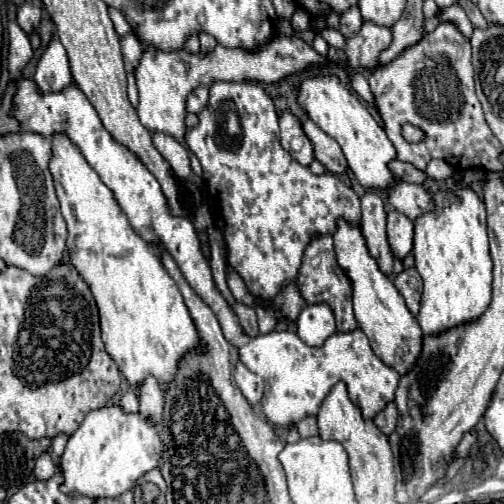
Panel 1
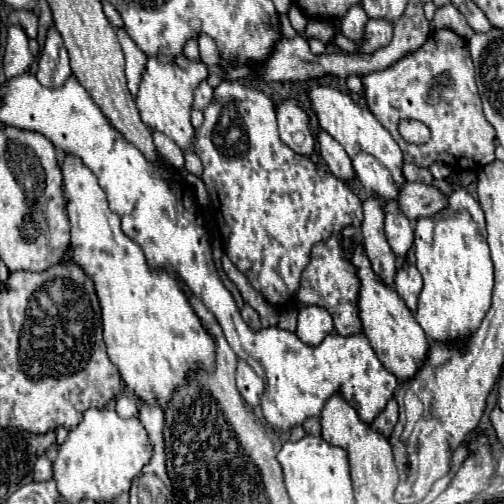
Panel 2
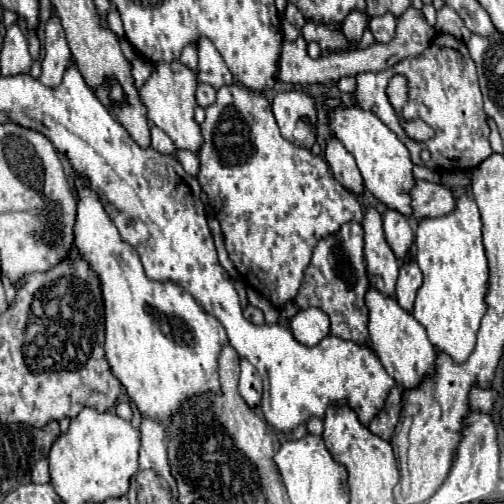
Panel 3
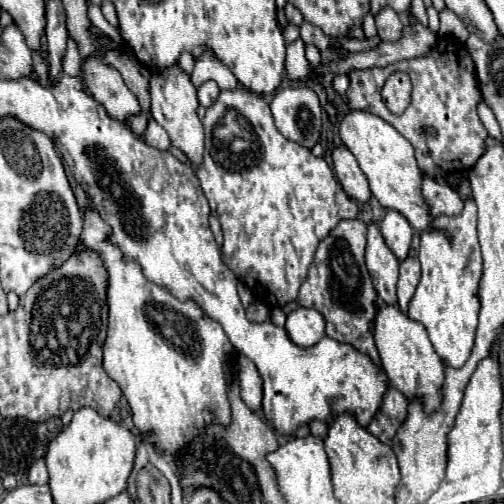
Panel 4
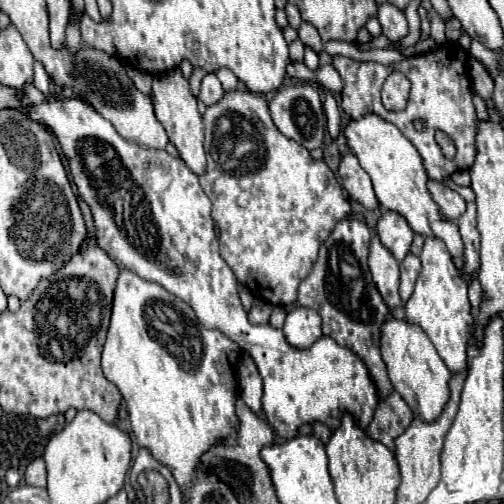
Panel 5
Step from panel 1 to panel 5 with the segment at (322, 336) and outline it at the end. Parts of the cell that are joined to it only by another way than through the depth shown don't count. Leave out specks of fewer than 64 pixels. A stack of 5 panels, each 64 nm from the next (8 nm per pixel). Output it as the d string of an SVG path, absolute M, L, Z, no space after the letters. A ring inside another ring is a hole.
M300 306L286 316L282 330L294 348L310 348L318 338L322 338L322 318L316 310Z

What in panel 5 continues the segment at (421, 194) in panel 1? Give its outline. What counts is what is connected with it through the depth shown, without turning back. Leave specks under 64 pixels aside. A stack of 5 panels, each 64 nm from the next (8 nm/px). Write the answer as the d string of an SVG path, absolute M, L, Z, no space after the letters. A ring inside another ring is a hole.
M428 180L428 192L430 192L430 196L434 198L434 202L438 204L442 216L446 216L448 220L458 220L458 218L464 214L466 202L464 202L464 198L462 198L458 192L454 192L452 188L444 186L442 182Z

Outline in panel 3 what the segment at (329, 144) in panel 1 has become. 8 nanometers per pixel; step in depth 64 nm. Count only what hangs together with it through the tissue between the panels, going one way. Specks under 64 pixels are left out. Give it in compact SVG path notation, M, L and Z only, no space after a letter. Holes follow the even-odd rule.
M336 138L326 140L324 156L326 156L326 162L328 162L334 178L340 180L340 184L344 184L344 188L348 188L350 192L360 194L362 192L362 176L354 162L354 156Z

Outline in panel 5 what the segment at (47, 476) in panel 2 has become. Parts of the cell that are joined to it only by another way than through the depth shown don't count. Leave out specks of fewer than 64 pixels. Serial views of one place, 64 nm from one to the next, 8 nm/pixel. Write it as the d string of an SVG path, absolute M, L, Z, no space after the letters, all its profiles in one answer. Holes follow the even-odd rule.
M32 460L32 464L28 464L26 474L24 474L26 482L30 486L46 486L46 466L44 460Z

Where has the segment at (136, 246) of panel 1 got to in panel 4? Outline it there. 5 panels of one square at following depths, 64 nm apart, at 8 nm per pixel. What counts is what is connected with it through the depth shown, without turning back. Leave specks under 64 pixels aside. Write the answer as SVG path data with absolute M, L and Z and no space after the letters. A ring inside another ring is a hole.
M88 206L82 212L84 228L80 236L80 244L84 244L88 250L96 252L100 260L104 262L104 268L108 272L108 336L104 342L104 370L106 374L118 382L122 388L130 410L134 424L140 428L140 432L152 430L152 440L156 446L170 456L176 456L180 448L192 440L192 436L200 434L200 428L212 420L218 420L222 424L228 424L230 420L230 404L226 398L226 382L224 382L224 368L222 362L226 356L234 358L234 348L224 334L222 326L212 320L194 300L178 300L170 290L152 284L144 278L142 268L134 260L126 260L122 250L110 242L112 228L102 220L98 210L94 206Z

